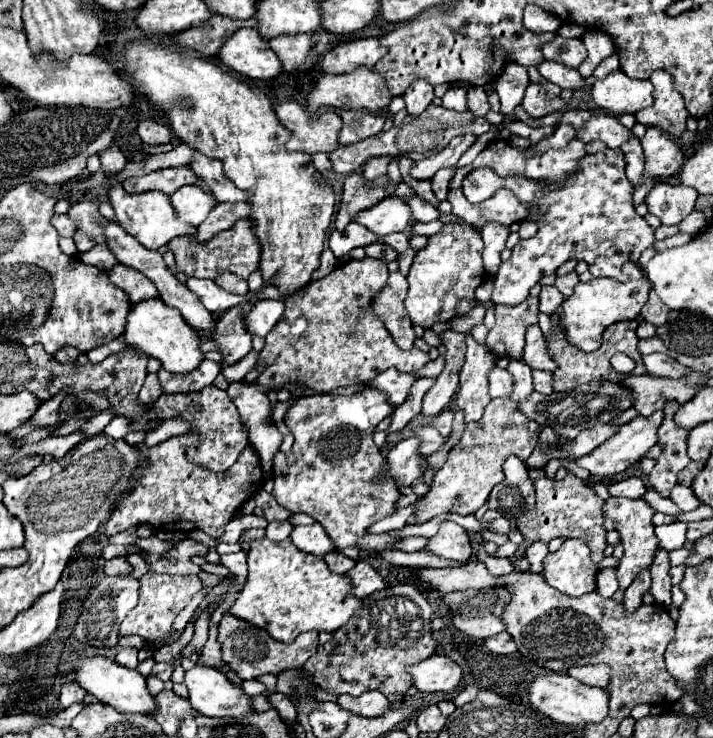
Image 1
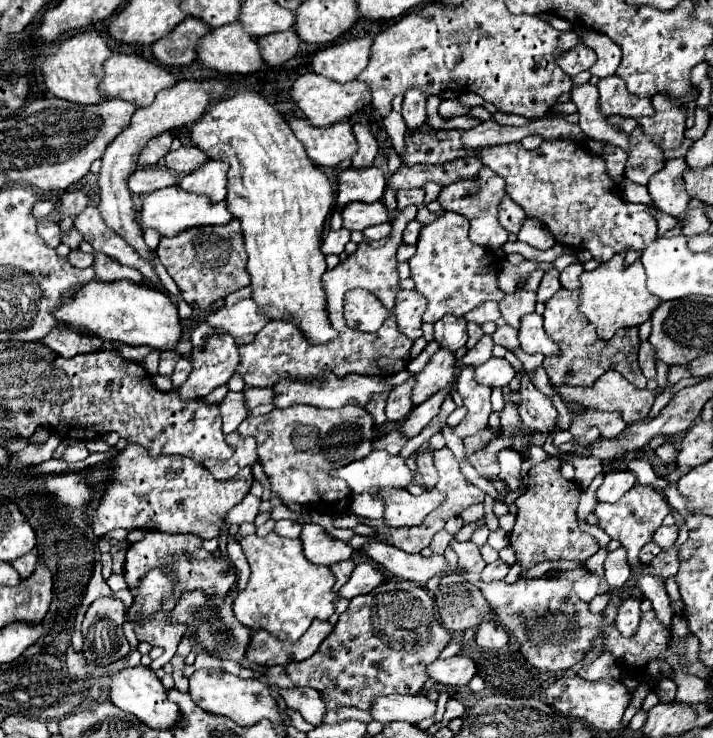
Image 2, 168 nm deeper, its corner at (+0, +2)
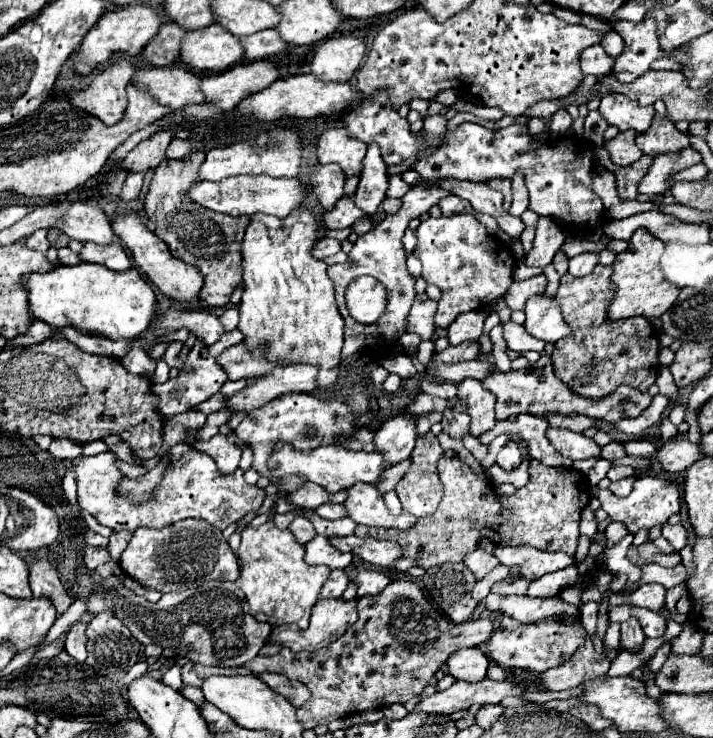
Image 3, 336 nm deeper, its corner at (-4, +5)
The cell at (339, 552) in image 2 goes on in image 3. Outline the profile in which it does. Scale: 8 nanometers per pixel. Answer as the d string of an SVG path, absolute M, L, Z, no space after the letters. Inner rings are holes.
M315 535L305 545L305 561L309 565L327 565L329 569L345 569L353 559L353 553L343 553L335 549L325 535Z

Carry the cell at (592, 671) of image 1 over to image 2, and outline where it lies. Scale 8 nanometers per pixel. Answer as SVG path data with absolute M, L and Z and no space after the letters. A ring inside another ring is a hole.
M603 652L593 664L581 668L581 678L589 680L589 682L595 682L595 680L601 680L601 678L621 678L621 668L617 664L617 658L611 656L611 652Z

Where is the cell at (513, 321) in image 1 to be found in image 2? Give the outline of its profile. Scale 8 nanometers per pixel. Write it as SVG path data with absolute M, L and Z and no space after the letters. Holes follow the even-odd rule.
M515 290L499 302L499 308L501 308L501 314L507 320L507 324L513 326L513 328L519 328L521 316L525 316L529 312L535 312L535 302L537 302L535 292Z

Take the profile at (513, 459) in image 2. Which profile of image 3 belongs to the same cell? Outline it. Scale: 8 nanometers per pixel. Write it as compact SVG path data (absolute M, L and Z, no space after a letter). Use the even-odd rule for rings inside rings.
M509 441L507 447L503 447L503 449L499 451L499 455L497 455L497 465L499 465L501 469L505 469L505 471L511 471L511 469L515 469L519 463L521 463L519 447L517 447L515 441Z

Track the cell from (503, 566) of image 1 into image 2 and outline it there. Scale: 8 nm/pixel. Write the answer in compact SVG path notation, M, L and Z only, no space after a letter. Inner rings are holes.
M497 560L497 562L485 566L481 578L483 580L503 580L507 576L507 572L509 572L509 566L503 560Z

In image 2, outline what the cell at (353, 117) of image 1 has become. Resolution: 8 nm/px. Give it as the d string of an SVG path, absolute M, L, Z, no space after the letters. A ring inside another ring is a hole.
M355 124L353 132L355 132L357 144L359 144L357 154L353 156L353 168L361 170L361 168L373 166L373 160L375 160L375 156L379 152L379 144L377 144L375 136L371 134L371 130L367 126L361 126L361 124Z

